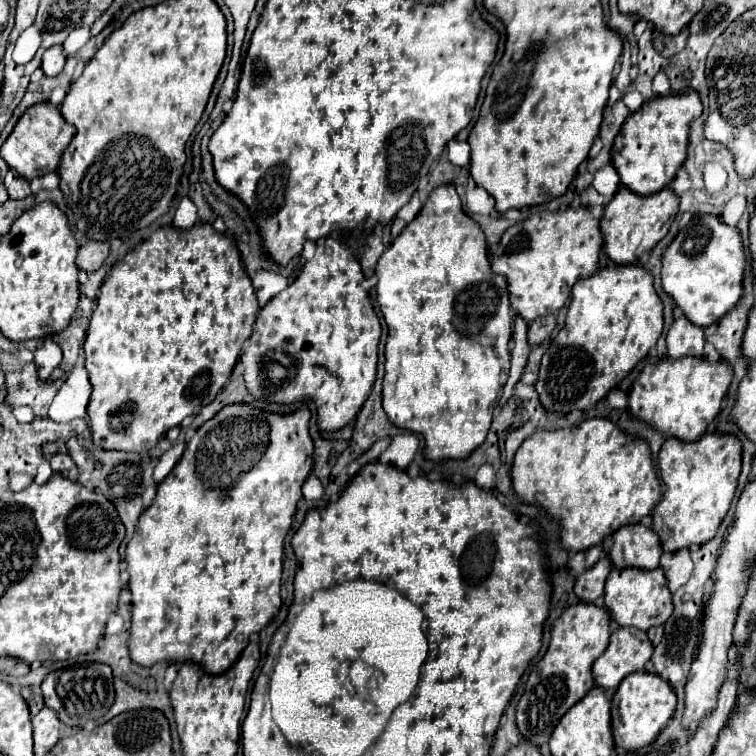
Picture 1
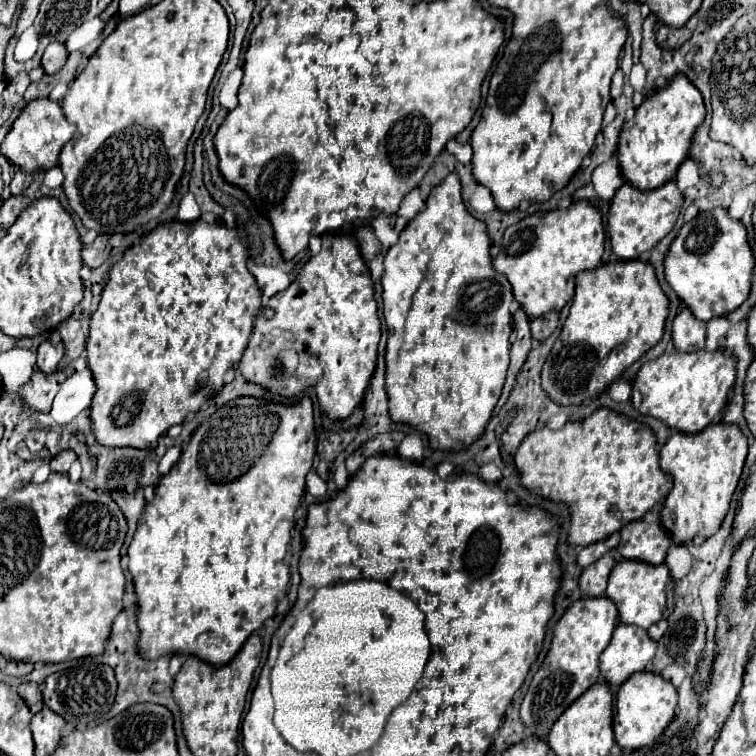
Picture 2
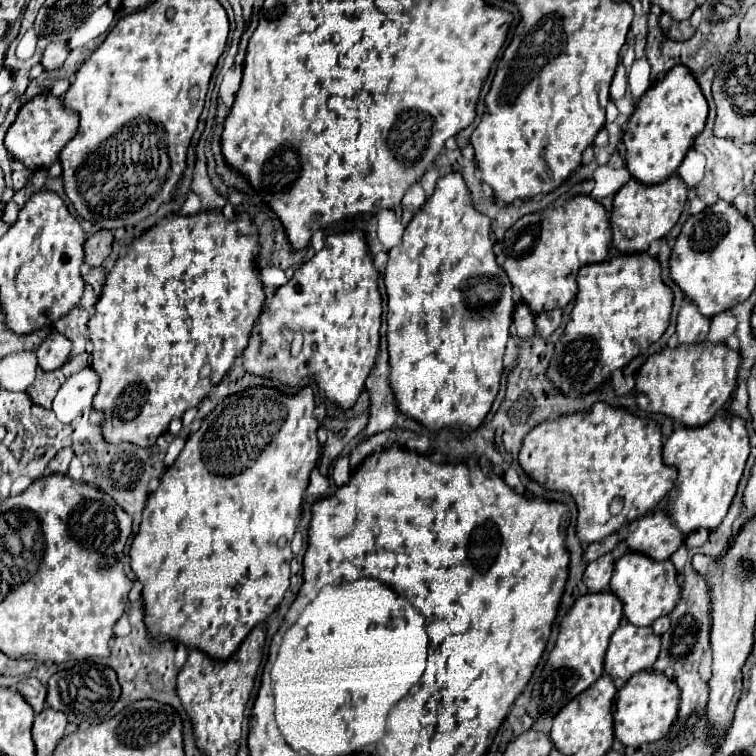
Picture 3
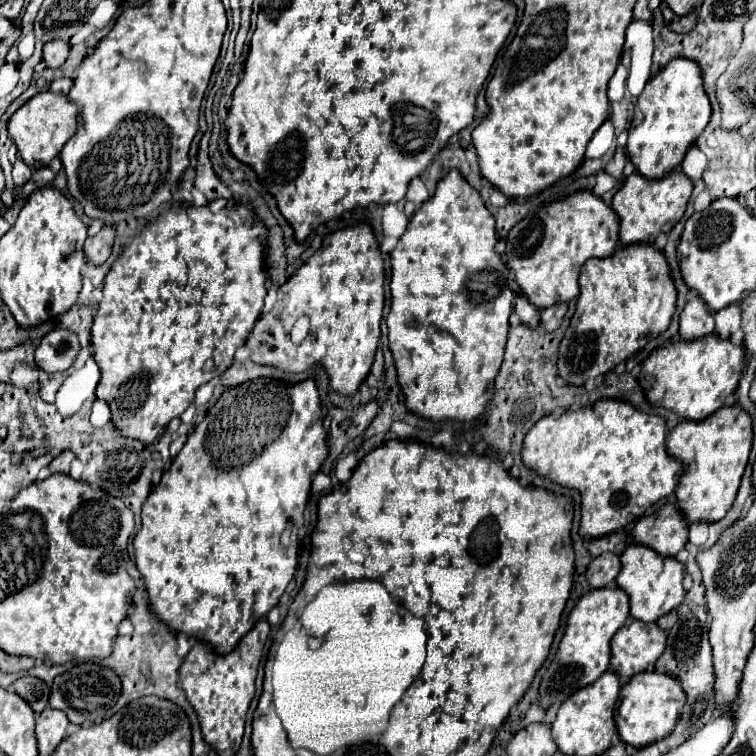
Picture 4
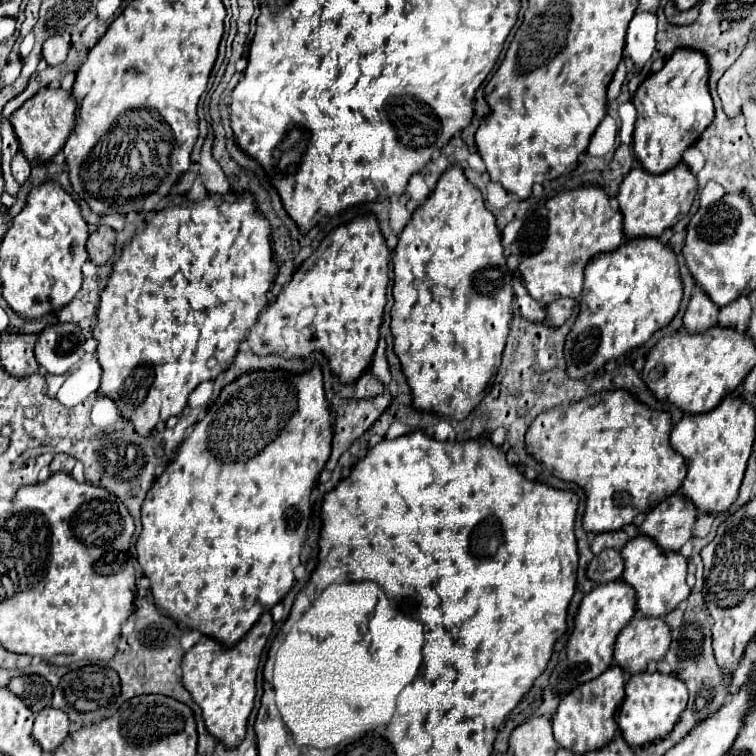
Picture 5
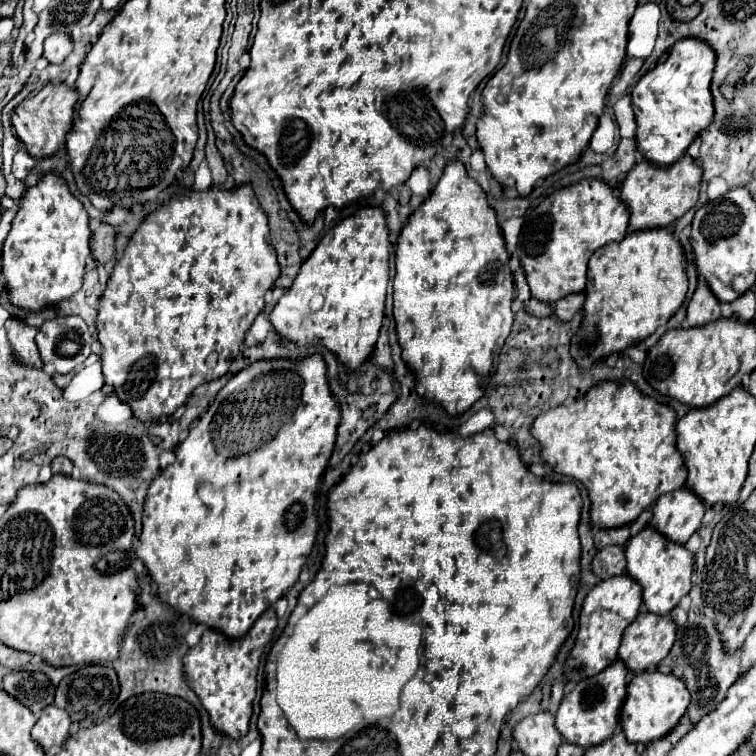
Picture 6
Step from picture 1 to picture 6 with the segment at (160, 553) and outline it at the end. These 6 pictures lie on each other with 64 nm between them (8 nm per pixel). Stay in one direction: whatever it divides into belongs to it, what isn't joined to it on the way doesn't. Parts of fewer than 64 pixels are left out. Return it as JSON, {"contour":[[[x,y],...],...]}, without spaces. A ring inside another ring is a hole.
{"contour":[[[312,354],[312,356],[306,356],[304,360],[290,360],[290,358],[256,360],[244,370],[240,370],[216,394],[214,402],[208,406],[206,414],[198,420],[196,428],[188,432],[182,444],[178,444],[176,462],[170,464],[166,470],[162,470],[148,490],[146,504],[144,504],[144,518],[142,518],[144,528],[140,534],[140,548],[136,550],[136,554],[146,564],[152,580],[156,582],[158,596],[162,598],[162,602],[188,614],[192,620],[204,622],[206,626],[216,628],[230,638],[244,636],[246,630],[250,630],[250,626],[256,622],[256,618],[264,610],[268,610],[280,596],[286,594],[286,590],[298,580],[298,574],[314,548],[314,542],[320,530],[320,522],[314,510],[316,488],[332,456],[334,440],[336,440],[336,422],[340,422],[340,406],[330,390],[326,370],[328,368],[322,354]]]}

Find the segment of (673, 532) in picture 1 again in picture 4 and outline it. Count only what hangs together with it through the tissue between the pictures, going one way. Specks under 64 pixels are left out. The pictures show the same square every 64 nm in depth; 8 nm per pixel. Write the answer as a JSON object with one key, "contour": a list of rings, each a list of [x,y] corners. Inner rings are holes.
{"contour":[[[722,406],[704,422],[680,422],[666,438],[668,454],[680,458],[684,476],[674,492],[688,522],[716,522],[730,510],[752,448],[752,418],[740,406]]]}

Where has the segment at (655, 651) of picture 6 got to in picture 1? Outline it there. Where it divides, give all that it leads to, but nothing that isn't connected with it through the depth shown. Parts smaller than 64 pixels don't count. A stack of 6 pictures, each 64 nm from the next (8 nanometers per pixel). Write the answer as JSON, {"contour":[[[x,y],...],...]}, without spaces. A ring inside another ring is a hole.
{"contour":[[[622,626],[610,636],[606,652],[594,662],[592,672],[596,684],[604,690],[614,690],[632,672],[644,670],[646,662],[652,658],[652,642],[644,630]]]}

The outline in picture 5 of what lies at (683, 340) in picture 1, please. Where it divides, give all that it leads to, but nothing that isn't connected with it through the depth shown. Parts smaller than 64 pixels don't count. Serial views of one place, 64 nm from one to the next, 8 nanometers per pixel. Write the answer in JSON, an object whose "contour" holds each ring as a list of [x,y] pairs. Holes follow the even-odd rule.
{"contour":[[[696,290],[692,294],[692,300],[690,300],[688,310],[684,314],[684,328],[690,334],[704,332],[704,330],[716,326],[718,312],[720,312],[720,308],[712,306],[712,302],[708,302],[708,298],[704,298],[702,290]]]}

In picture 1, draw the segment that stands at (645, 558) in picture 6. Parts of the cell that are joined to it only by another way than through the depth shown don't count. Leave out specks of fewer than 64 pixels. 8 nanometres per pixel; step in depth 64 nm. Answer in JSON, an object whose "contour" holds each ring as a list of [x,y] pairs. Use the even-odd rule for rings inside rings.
{"contour":[[[622,568],[612,570],[604,590],[604,604],[610,610],[612,620],[618,626],[636,626],[648,630],[652,626],[664,624],[672,614],[672,594],[668,590],[668,580],[662,568],[640,570],[640,568]]]}

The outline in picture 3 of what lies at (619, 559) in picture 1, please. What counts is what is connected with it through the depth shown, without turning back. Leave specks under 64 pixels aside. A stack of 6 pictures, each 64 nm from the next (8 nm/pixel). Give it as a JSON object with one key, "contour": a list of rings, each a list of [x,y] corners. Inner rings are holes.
{"contour":[[[658,510],[630,522],[624,542],[630,550],[648,554],[654,560],[668,560],[684,544],[684,534],[676,530],[668,512]]]}

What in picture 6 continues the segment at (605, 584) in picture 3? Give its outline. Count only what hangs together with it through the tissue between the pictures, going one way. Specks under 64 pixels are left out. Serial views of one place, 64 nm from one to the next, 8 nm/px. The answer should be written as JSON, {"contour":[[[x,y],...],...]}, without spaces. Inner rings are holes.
{"contour":[[[604,546],[602,550],[598,550],[598,554],[594,556],[594,562],[592,562],[592,570],[600,580],[624,574],[626,572],[624,548],[622,546]]]}

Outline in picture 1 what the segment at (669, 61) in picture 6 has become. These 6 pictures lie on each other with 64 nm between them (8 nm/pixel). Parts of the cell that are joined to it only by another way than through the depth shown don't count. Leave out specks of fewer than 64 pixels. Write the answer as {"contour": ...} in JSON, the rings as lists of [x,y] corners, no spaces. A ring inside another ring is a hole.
{"contour":[[[692,88],[670,96],[656,96],[644,102],[644,106],[624,122],[612,148],[612,164],[620,176],[620,182],[642,196],[666,188],[686,160],[690,124],[700,114],[702,100]]]}

